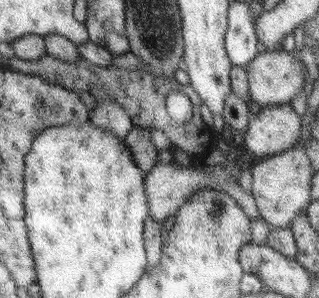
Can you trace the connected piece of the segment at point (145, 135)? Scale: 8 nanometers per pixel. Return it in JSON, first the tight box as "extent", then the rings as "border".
{"extent":[123,125,160,173],"border":[[[134,125],[123,141],[129,145],[133,161],[137,162],[143,173],[146,173],[158,163],[157,154],[160,151],[151,139],[151,129]]]}

